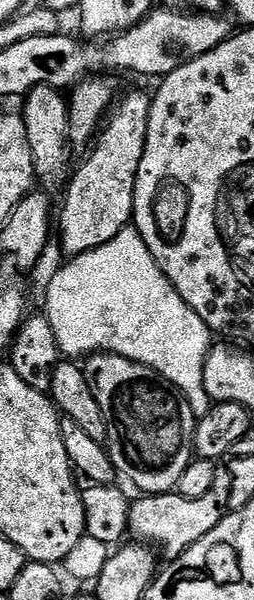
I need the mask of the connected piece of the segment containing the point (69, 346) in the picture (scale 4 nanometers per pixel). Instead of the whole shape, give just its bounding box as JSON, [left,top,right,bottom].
[44,228,212,419]

